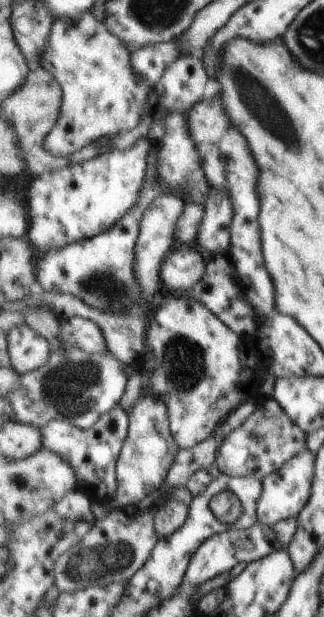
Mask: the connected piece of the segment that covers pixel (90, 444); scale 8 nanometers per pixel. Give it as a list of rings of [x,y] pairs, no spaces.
[[[119,405],[110,412],[104,413],[93,428],[84,430],[67,420],[51,420],[41,427],[44,435],[44,447],[57,452],[64,457],[75,469],[81,490],[89,493],[97,503],[109,504],[118,490],[118,475],[116,467],[120,453],[128,438],[130,417],[127,410]]]

